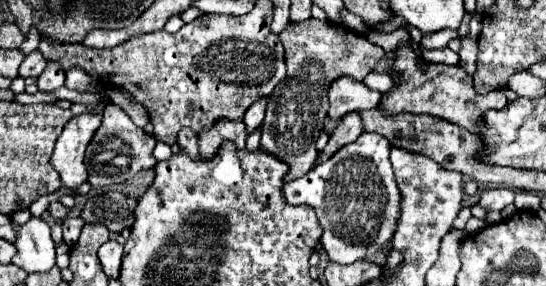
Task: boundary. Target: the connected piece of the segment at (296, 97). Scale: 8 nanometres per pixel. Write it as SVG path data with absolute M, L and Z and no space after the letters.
M309 18L299 24L291 22L279 34L279 40L285 46L287 76L283 82L277 84L271 94L271 102L263 120L261 150L289 164L289 174L285 176L285 180L289 182L305 176L319 156L315 142L329 110L329 84L339 76L353 76L355 80L363 80L385 56L385 50L377 44L371 44L365 36L349 32L343 24L333 24L329 20L323 22L315 18Z

